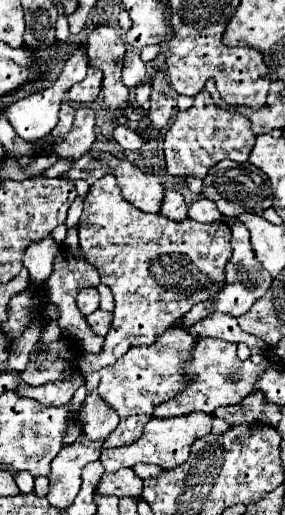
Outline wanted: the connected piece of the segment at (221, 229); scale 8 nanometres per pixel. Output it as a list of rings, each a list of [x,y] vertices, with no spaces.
[[[105,175],[95,181],[85,197],[85,207],[79,219],[79,245],[83,257],[101,277],[101,283],[111,287],[115,295],[113,325],[105,337],[103,351],[97,355],[83,355],[79,361],[81,373],[89,375],[101,367],[113,365],[123,353],[139,345],[151,345],[169,325],[177,323],[193,305],[213,299],[225,281],[225,263],[231,257],[231,229],[227,223],[197,223],[193,219],[171,221],[159,213],[143,213],[127,203],[117,187],[115,175]]]

